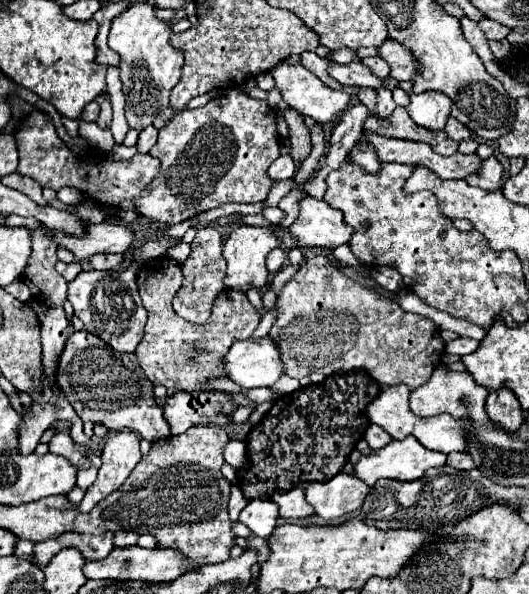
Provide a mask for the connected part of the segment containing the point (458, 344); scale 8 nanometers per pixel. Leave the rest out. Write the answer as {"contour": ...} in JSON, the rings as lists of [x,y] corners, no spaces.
{"contour":[[[455,338],[455,340],[451,340],[449,344],[447,344],[447,352],[449,354],[457,354],[457,356],[465,356],[465,354],[471,354],[471,352],[475,352],[475,348],[479,346],[479,342],[477,340],[473,340],[473,338]]]}

